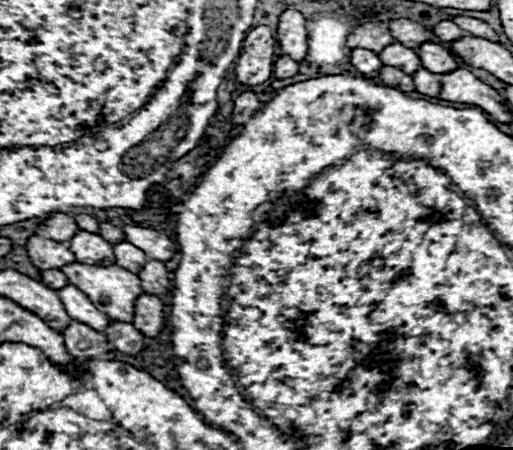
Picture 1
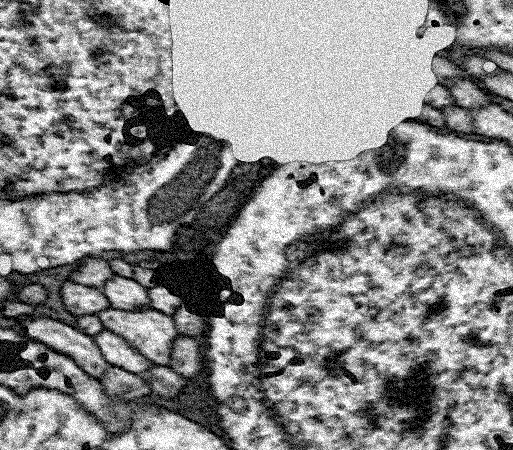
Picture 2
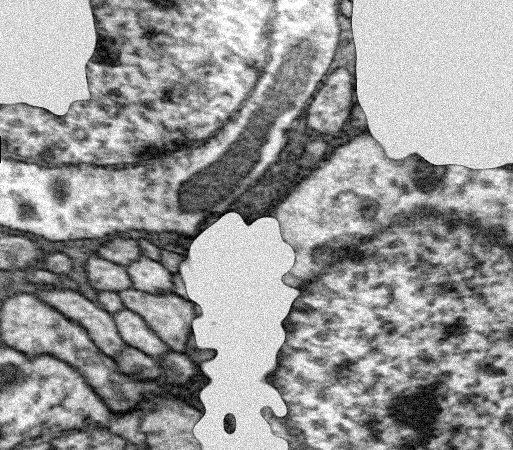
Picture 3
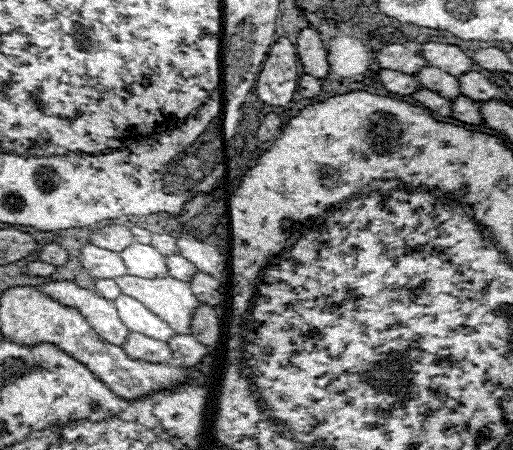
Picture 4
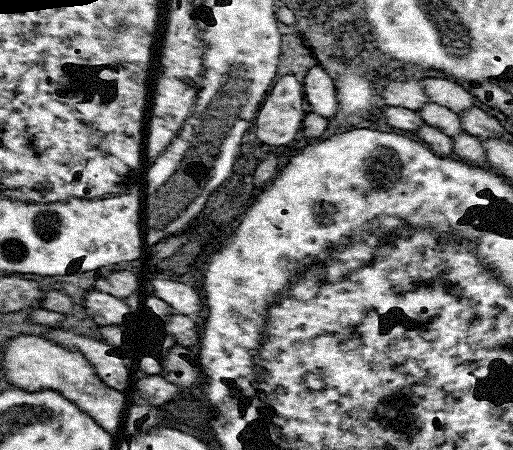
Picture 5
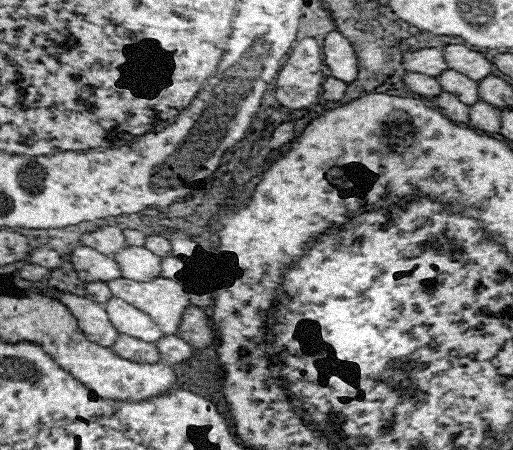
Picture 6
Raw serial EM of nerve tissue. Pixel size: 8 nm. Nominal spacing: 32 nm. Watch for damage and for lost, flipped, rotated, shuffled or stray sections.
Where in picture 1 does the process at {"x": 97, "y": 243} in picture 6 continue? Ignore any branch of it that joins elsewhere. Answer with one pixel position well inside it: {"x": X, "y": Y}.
{"x": 62, "y": 227}

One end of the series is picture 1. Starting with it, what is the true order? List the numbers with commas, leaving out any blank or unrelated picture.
1, 2, 3, 4, 5, 6

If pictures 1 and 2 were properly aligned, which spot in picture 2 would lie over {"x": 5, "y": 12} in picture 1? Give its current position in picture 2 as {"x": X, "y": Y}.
{"x": 30, "y": 59}

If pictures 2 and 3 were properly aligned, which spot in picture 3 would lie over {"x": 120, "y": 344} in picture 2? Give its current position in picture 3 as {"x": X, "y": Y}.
{"x": 136, "y": 324}

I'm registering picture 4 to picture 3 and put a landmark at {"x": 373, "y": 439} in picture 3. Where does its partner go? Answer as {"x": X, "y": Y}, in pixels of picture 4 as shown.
{"x": 346, "y": 406}

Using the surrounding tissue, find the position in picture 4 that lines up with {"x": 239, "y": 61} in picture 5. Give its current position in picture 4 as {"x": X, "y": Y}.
{"x": 245, "y": 23}

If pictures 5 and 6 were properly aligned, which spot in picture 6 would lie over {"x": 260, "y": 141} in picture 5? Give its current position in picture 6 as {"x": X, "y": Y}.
{"x": 278, "y": 103}

